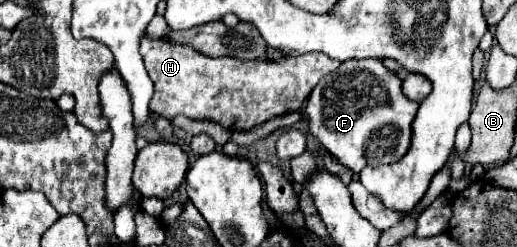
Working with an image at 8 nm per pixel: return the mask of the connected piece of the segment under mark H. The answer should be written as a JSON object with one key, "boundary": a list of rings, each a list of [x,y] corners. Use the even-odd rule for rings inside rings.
{"boundary":[[[146,33],[140,39],[140,53],[154,81],[154,95],[150,99],[152,113],[166,119],[174,119],[176,115],[208,119],[232,131],[246,131],[272,117],[298,111],[312,87],[340,65],[340,61],[324,53],[304,53],[282,61],[214,59],[198,53],[190,45],[180,45],[168,37],[150,39]]]}

